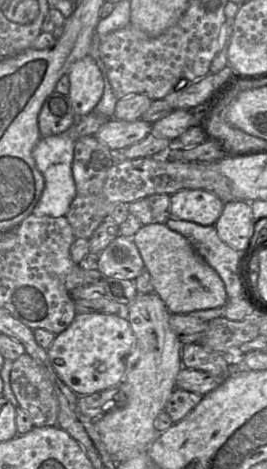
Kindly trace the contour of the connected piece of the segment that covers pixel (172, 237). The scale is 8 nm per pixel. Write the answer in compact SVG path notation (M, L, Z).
M152 222L142 225L132 239L142 257L145 269L151 275L154 292L163 300L171 314L188 314L226 305L228 296L223 280L183 235L171 230L165 223Z

